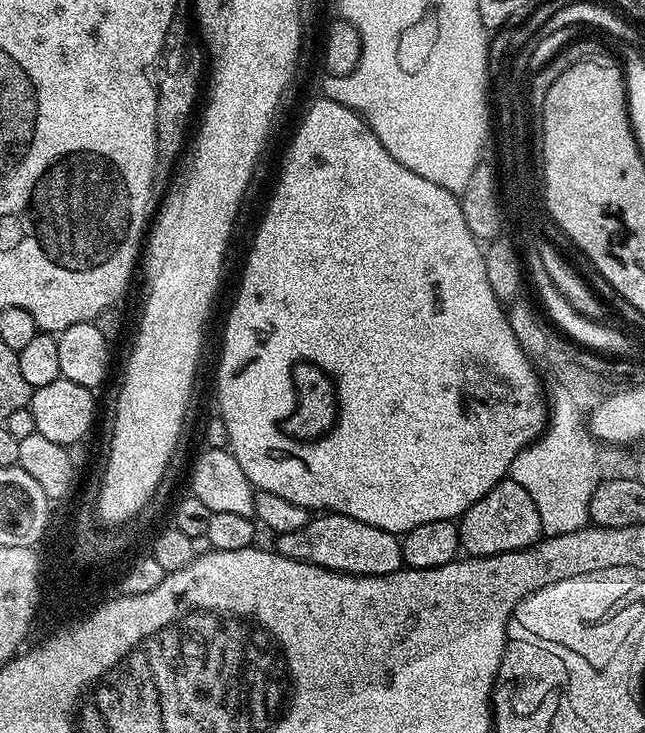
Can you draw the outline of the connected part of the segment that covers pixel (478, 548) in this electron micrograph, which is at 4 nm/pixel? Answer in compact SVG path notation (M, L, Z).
M511 478L500 480L459 517L460 547L468 556L493 556L529 548L541 539L540 519L530 494Z

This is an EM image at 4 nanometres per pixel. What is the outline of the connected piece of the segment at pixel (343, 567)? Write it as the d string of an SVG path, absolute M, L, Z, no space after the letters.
M341 512L316 514L302 530L276 536L275 551L286 558L301 560L331 572L343 572L345 576L385 576L400 571L404 564L401 537L395 532L378 530L358 518L343 516Z

